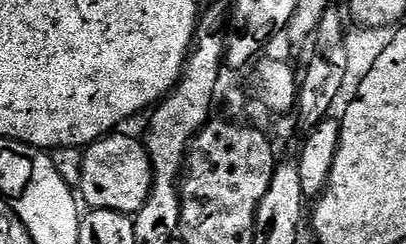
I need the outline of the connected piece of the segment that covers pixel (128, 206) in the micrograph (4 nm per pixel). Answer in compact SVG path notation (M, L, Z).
M112 132L83 150L81 184L77 190L82 201L87 201L86 205L92 210L112 210L134 216L138 210L145 208L145 200L149 200L153 172L146 145L140 139L138 142L123 133Z

